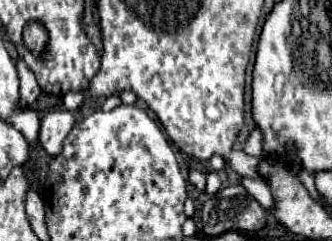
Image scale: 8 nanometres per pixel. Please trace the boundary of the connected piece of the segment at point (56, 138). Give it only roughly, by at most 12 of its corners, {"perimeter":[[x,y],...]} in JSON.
{"perimeter":[[54,110],[40,122],[40,146],[50,156],[74,126],[66,110]]}

